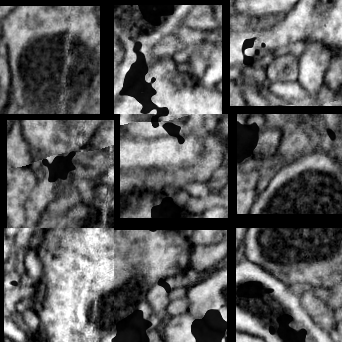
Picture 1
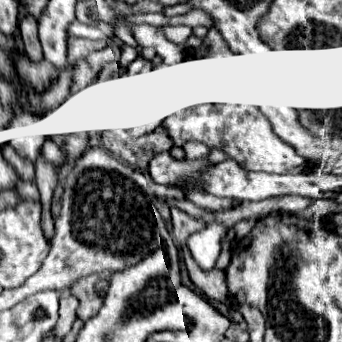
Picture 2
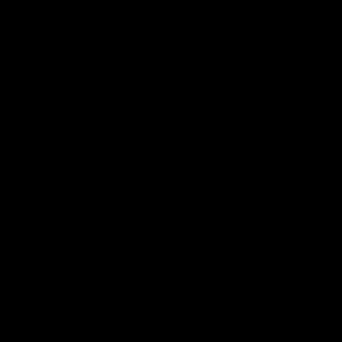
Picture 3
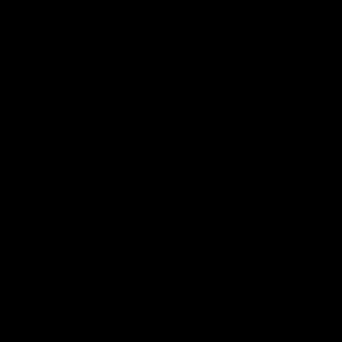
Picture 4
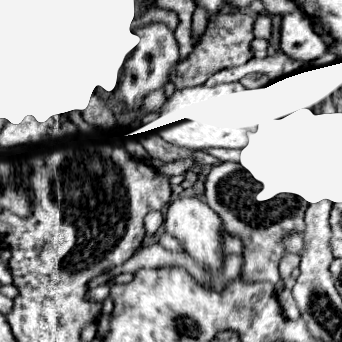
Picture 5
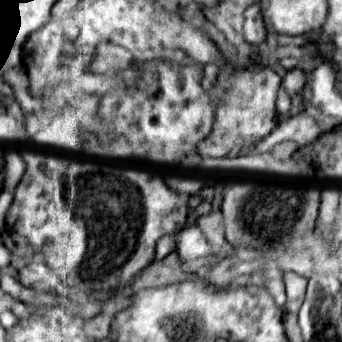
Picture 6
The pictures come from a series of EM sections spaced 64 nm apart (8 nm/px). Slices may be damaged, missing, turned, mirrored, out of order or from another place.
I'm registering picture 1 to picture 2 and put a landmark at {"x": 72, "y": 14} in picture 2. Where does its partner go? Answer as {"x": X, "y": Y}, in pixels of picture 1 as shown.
{"x": 301, "y": 77}

